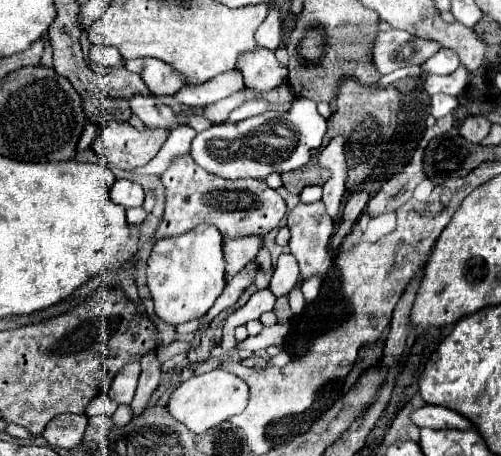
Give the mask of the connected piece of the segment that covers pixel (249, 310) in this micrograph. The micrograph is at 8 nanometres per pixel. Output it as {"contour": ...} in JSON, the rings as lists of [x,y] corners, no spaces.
{"contour":[[[263,290],[259,294],[253,294],[249,298],[249,302],[241,308],[241,310],[235,310],[227,320],[225,320],[225,326],[223,326],[223,340],[221,340],[221,348],[223,350],[231,350],[235,348],[235,328],[241,326],[241,324],[247,324],[249,320],[255,320],[259,318],[263,312],[269,312],[273,310],[275,306],[275,296],[269,292],[269,290]]]}

